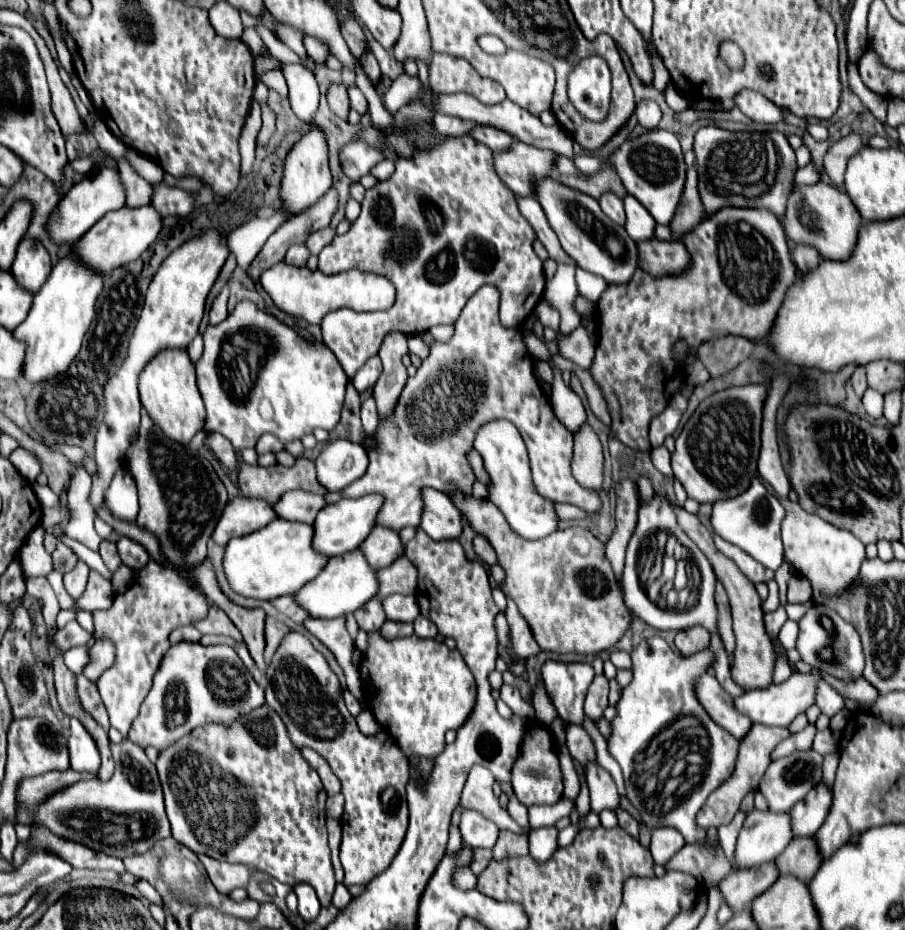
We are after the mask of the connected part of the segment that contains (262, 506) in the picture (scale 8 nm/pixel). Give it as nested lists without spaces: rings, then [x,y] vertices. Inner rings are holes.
[[[238,496],[230,500],[216,524],[214,540],[220,546],[226,546],[232,538],[240,538],[252,534],[264,526],[268,526],[274,518],[278,518],[274,506],[262,498],[244,498]]]

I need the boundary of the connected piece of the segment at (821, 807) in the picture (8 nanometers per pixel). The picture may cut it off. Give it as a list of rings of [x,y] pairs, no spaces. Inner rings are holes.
[[[818,782],[804,800],[792,808],[794,836],[812,836],[824,824],[832,806],[832,788]]]

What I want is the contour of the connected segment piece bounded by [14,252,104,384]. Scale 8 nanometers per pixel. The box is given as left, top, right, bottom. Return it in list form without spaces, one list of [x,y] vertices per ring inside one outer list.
[[[68,252],[50,272],[44,286],[36,292],[28,318],[14,330],[14,336],[28,344],[24,378],[40,382],[68,370],[80,352],[84,334],[96,316],[96,298],[102,292],[104,274],[88,268],[74,252]]]

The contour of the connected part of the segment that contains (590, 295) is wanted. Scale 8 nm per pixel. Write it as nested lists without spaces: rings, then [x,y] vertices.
[[[576,268],[576,286],[578,286],[578,294],[584,296],[588,302],[596,302],[600,294],[608,288],[604,278],[596,278],[594,274],[588,274],[586,270],[580,268]]]

